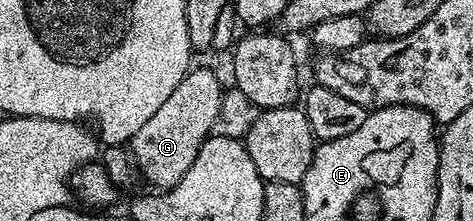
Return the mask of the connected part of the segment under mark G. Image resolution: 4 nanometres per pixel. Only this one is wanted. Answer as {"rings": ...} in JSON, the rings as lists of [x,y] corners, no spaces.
{"rings":[[[195,66],[186,74],[184,81],[180,81],[180,85],[176,85],[176,89],[172,89],[168,101],[164,101],[164,105],[160,105],[160,109],[156,109],[155,115],[130,139],[128,151],[137,170],[141,174],[143,171],[147,181],[154,186],[151,188],[169,189],[174,187],[184,177],[184,173],[188,173],[192,161],[196,161],[196,153],[202,148],[204,141],[210,138],[214,130],[216,113],[220,109],[223,90],[224,84],[218,80],[216,72],[209,71],[206,67]]]}

